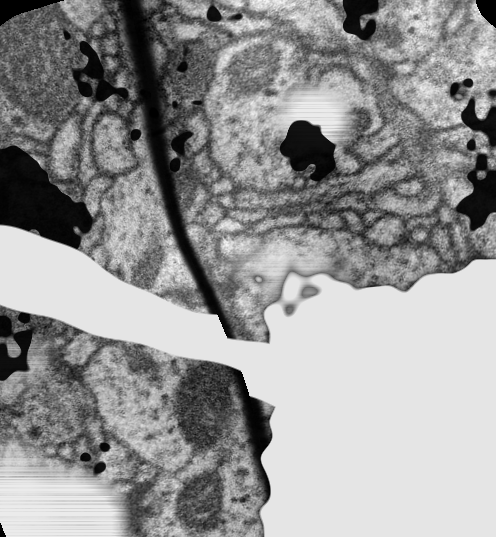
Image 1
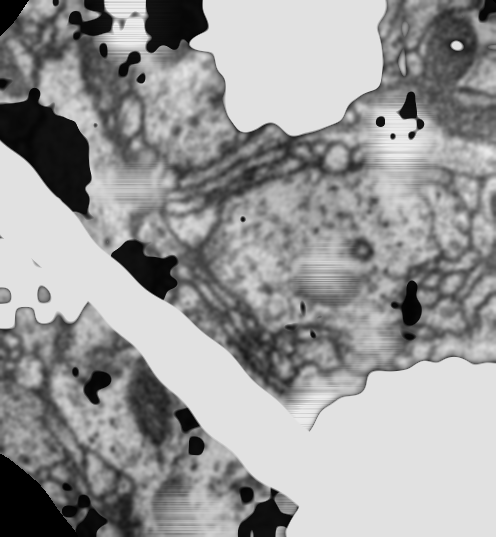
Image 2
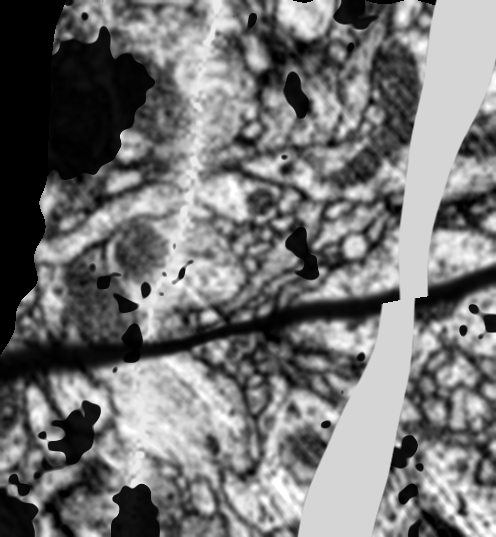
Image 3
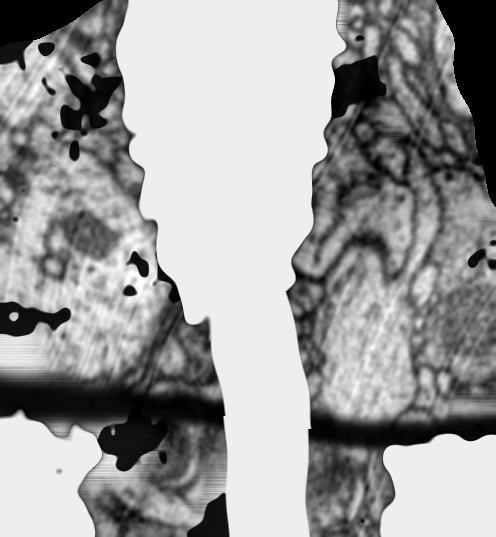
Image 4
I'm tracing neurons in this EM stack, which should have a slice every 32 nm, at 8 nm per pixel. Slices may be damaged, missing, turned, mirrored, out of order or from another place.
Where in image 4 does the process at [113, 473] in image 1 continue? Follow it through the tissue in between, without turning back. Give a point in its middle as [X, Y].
[390, 151]

